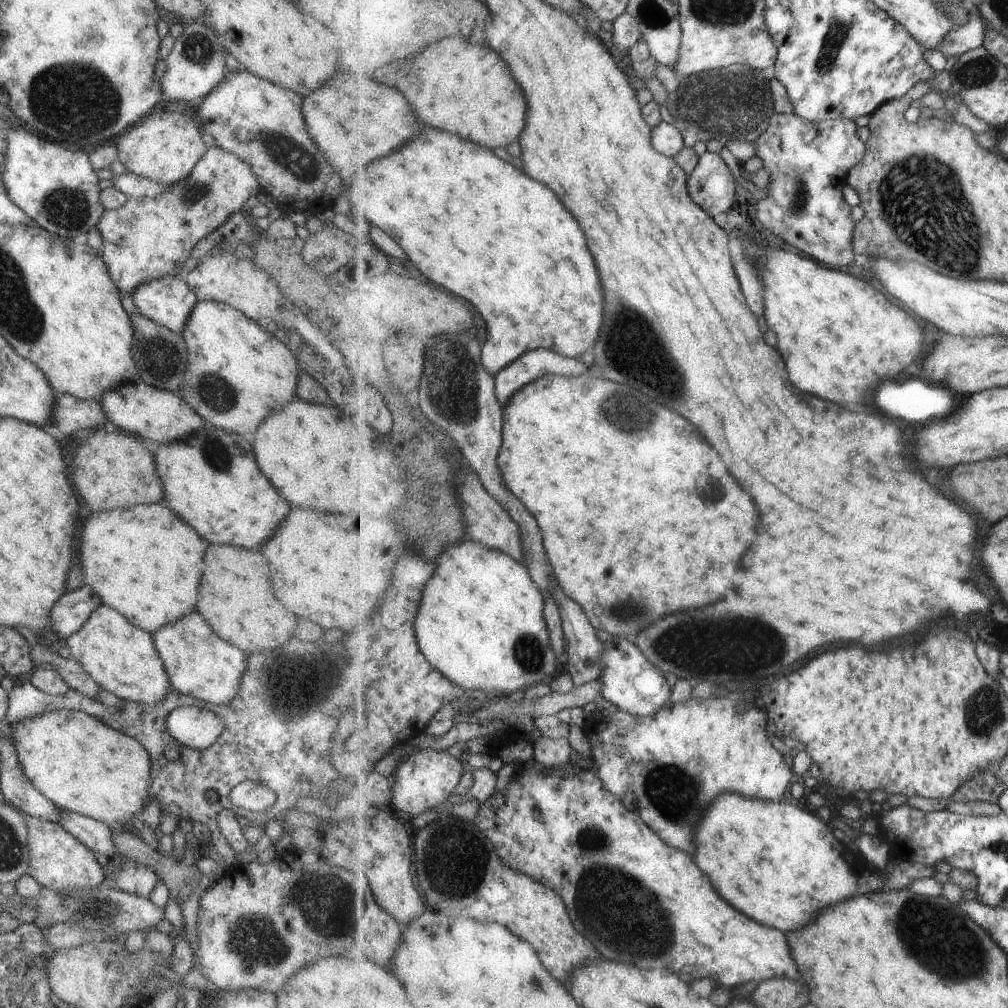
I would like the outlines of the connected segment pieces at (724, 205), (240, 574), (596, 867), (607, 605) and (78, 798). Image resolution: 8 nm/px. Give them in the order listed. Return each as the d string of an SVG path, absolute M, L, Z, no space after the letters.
M706 151L701 156L698 168L689 177L689 190L692 198L712 216L730 212L738 196L738 180L717 152Z
M230 544L208 546L204 554L204 574L200 580L200 600L195 609L222 640L244 652L262 652L282 646L294 636L296 616L288 612L272 594L270 564L260 552Z
M536 760L531 761L530 764L532 764L531 768L527 769L526 766L522 766L522 771L517 779L512 780L501 791L494 793L490 800L480 806L474 821L495 842L502 858L512 868L530 874L531 877L537 878L537 881L542 881L546 886L556 889L556 892L564 897L578 930L582 934L586 934L592 942L596 942L596 946L598 946L598 936L600 936L600 952L604 956L614 958L614 946L616 946L616 960L640 964L644 968L670 968L670 970L678 972L684 978L684 982L688 982L688 984L696 982L698 978L712 978L714 982L720 982L722 986L728 986L730 990L736 986L742 986L746 982L752 982L752 980L763 983L773 978L780 978L780 976L800 980L802 974L800 974L800 968L792 956L788 936L782 930L776 930L772 926L764 926L764 924L748 918L744 912L736 910L730 902L726 902L720 896L720 892L714 888L714 884L710 884L710 876L706 872L702 872L702 868L694 862L692 854L669 845L641 817L638 810L630 810L626 804L623 804L622 797L607 789L598 769L588 768L577 773L569 773L564 765L548 769Z
M556 373L541 376L518 390L505 406L504 412L505 435L499 465L506 482L516 496L534 512L534 516L538 516L546 536L546 550L552 558L561 586L568 596L585 608L598 630L606 630L616 637L624 635L634 639L647 629L648 624L654 624L672 612L684 608L702 608L726 598L730 590L740 582L740 578L736 576L742 574L744 556L756 542L756 532L762 528L762 516L752 496L748 496L748 492L732 476L722 454L704 438L700 430L694 430L694 434L690 436L690 428L696 426L688 418L670 410L668 406L654 402L644 392L605 378L592 378L586 373L578 378Z
M56 709L55 711L43 712L41 715L28 716L18 722L9 724L9 727L11 728L11 734L15 736L13 743L18 755L19 765L26 778L28 778L38 792L41 792L46 798L49 798L58 808L99 820L108 826L113 822L119 822L124 827L128 827L129 825L126 822L129 822L129 819L137 812L142 812L146 806L145 800L148 796L148 787L151 783L151 760L148 751L135 738L109 727L99 718L82 711L68 709Z

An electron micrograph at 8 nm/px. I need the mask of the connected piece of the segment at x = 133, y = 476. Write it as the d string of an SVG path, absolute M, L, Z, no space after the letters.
M112 427L98 428L89 433L89 436L78 446L74 458L72 458L72 476L74 476L74 488L84 498L86 506L90 506L92 512L104 512L112 508L126 508L134 504L150 504L154 500L163 502L163 486L156 470L153 454L140 444L135 435L123 432Z

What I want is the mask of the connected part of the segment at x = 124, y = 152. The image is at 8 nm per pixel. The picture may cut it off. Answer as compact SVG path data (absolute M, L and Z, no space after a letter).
M155 108L116 137L118 160L131 173L151 178L164 186L171 185L186 178L209 149L202 141L203 134L202 128L192 118L178 112L164 112Z

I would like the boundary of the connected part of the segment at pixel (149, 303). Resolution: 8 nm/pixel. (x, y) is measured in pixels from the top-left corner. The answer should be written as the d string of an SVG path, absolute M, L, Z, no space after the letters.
M178 275L150 279L142 285L138 285L131 295L140 314L180 334L186 326L193 306L199 301L194 291L186 284L184 277Z

